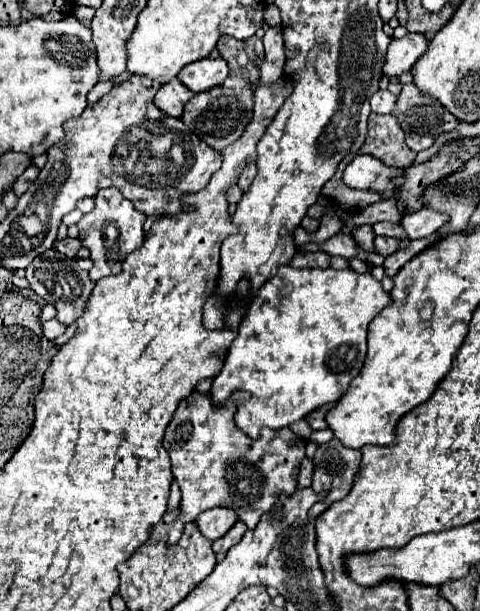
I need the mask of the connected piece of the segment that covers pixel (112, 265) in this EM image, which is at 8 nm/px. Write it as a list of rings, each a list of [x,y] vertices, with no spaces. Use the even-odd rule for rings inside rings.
[[[111,187],[111,189],[99,189],[99,193],[95,195],[95,209],[87,215],[83,215],[77,223],[79,227],[79,239],[83,241],[83,245],[91,251],[91,259],[93,259],[93,269],[89,271],[89,277],[93,281],[99,281],[101,277],[107,275],[115,275],[121,271],[121,263],[123,259],[133,251],[141,247],[143,241],[143,223],[145,223],[145,215],[139,213],[129,199],[125,199],[119,189]]]

